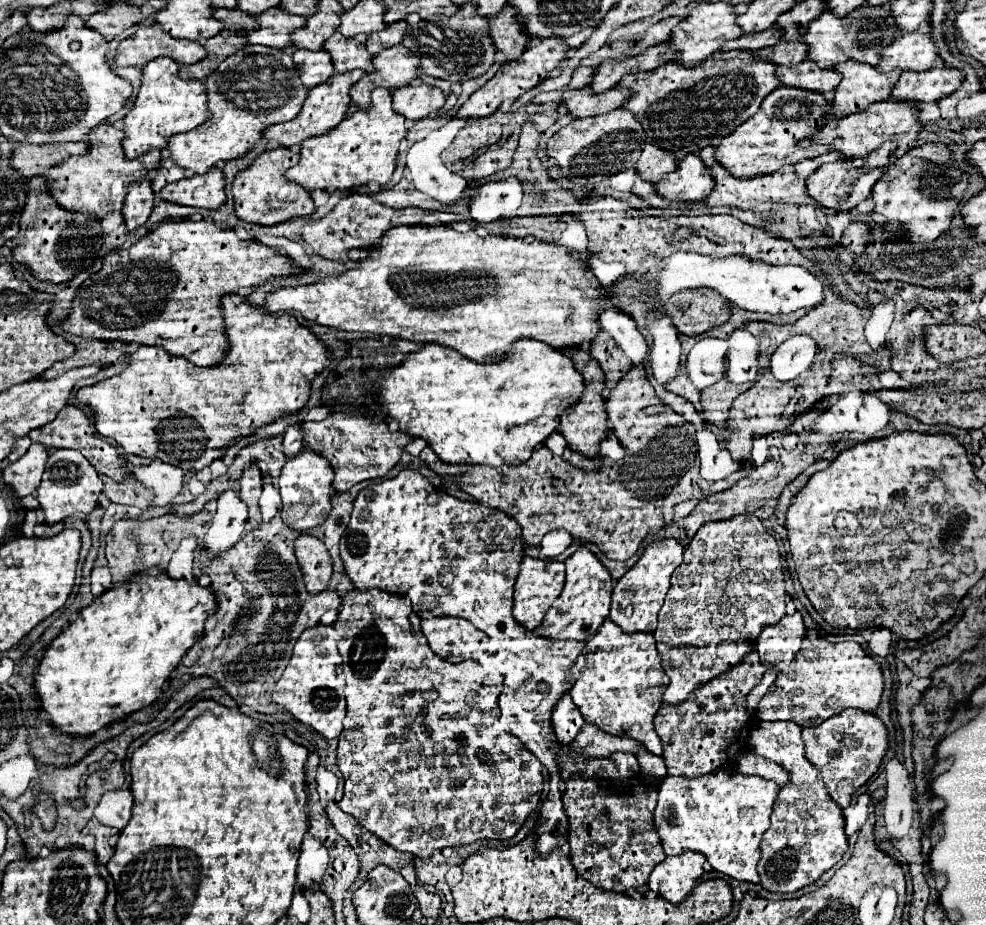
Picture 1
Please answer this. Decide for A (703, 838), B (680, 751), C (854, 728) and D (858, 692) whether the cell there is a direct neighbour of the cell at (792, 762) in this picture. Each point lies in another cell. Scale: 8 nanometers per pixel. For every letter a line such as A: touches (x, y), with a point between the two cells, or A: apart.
A: touches (764, 834)
B: touches (749, 735)
C: touches (817, 772)
D: touches (781, 720)

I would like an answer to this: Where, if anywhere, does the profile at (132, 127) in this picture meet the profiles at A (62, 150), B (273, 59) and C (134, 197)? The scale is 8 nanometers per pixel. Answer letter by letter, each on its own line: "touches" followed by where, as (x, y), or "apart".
A: apart
B: touches (200, 124)
C: apart

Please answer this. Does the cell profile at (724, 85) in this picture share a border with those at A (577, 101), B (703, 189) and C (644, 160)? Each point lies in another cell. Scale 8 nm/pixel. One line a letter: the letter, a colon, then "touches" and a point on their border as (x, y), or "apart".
A: touches (627, 90)
B: touches (688, 153)
C: touches (663, 149)

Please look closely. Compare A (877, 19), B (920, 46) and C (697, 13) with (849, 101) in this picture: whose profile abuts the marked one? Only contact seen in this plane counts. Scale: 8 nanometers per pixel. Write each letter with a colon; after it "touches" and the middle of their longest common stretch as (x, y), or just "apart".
A: touches (855, 61)
B: touches (888, 71)
C: apart

